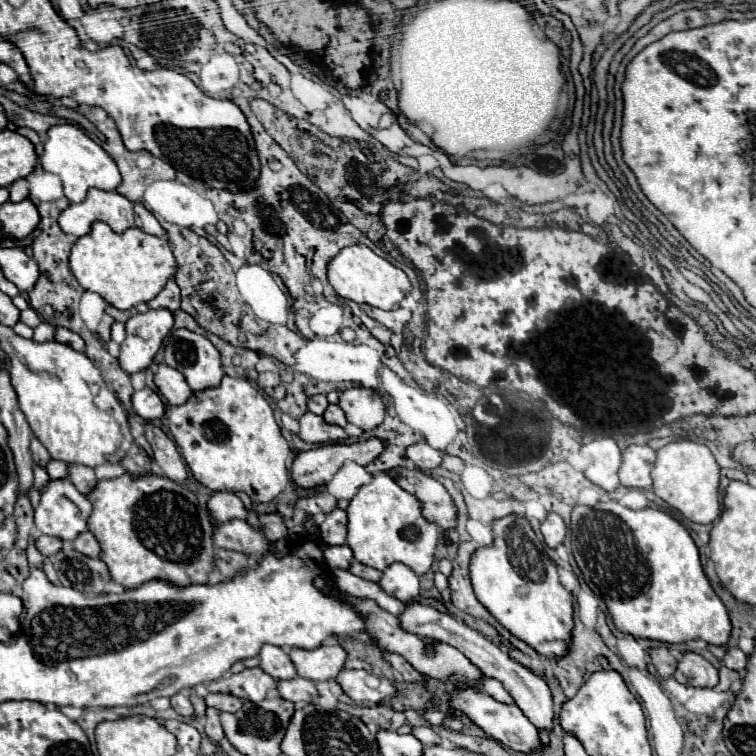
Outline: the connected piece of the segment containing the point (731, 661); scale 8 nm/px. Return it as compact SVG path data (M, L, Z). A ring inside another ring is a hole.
M729 648L723 658L723 664L735 672L743 672L747 666L747 656L739 648Z

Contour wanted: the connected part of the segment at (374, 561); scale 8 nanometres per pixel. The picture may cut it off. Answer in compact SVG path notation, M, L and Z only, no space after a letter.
M375 474L367 486L359 488L359 492L349 502L347 518L349 532L345 544L351 548L357 562L377 570L383 570L393 562L409 566L415 574L425 574L431 570L439 530L435 524L429 524L423 518L421 502L399 488L389 474Z

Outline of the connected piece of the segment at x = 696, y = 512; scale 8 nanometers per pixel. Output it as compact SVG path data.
M675 440L659 448L651 478L655 496L677 508L691 522L713 524L719 516L719 464L705 444L693 440Z

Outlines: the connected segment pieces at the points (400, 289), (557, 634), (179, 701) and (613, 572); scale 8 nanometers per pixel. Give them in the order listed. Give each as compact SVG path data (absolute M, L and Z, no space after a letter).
M363 244L347 246L335 258L331 258L327 264L327 280L341 298L353 300L357 304L369 304L381 310L399 308L399 302L411 292L411 284L405 272L387 262L385 258L377 256Z
M515 514L505 516L497 522L493 522L493 546L479 548L471 558L471 580L475 596L479 596L479 602L495 616L495 620L509 630L515 638L529 644L537 654L549 656L549 658L563 658L569 652L571 646L571 632L573 632L573 596L561 586L557 578L557 566L551 562L551 558L543 552L545 544L537 540L533 528L525 518L519 518Z
M183 694L171 696L171 706L173 706L173 710L175 710L179 716L183 716L183 718L193 718L193 706L191 706L191 702L189 702L187 696L183 696Z
M613 500L599 502L595 508L577 506L571 514L571 546L587 586L603 598L619 632L631 634L633 638L649 638L669 644L681 644L689 640L705 640L707 644L715 646L727 644L731 634L727 608L713 592L701 568L693 538L669 514L657 508L629 510Z

